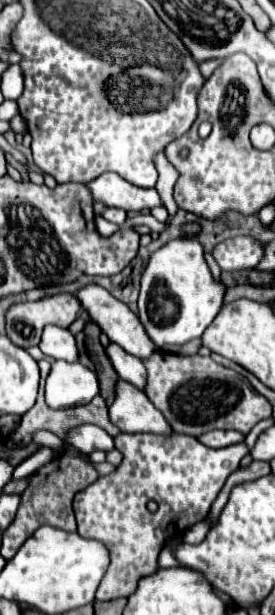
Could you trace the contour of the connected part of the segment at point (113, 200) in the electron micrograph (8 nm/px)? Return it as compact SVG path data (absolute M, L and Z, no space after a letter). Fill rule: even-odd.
M103 173L95 181L89 183L93 199L103 201L107 207L119 207L128 211L143 211L161 205L161 199L155 189L141 189L117 173Z

